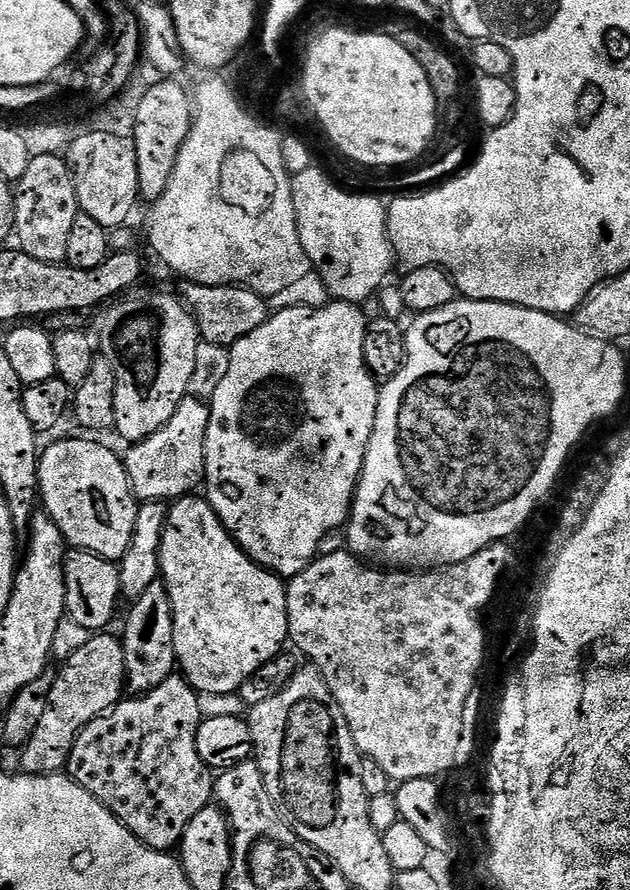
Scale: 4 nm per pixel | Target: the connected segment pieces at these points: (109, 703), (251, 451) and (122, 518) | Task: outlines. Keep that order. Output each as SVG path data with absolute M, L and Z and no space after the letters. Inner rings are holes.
M92 634L80 650L70 654L59 665L60 673L56 676L52 688L47 689L48 701L42 713L42 722L38 730L29 738L19 753L20 764L30 776L60 774L68 767L70 752L81 730L94 718L108 712L120 703L126 692L126 654L124 641L119 635Z
M342 300L329 302L324 304L321 308L284 308L281 312L273 311L266 322L262 322L262 326L258 326L258 330L253 330L250 334L246 334L246 338L238 338L238 342L231 345L230 348L230 370L226 373L226 379L219 384L218 390L214 390L212 399L210 401L210 426L206 430L206 466L204 467L204 484L208 493L206 499L208 505L218 514L218 518L224 523L225 528L231 536L234 537L236 543L246 553L255 564L260 564L263 568L268 569L270 572L275 572L281 578L291 578L302 574L302 570L306 570L306 566L310 566L313 560L316 559L318 553L321 551L320 543L327 538L331 532L336 532L345 527L348 522L349 516L352 514L352 500L356 497L356 487L360 481L362 474L362 466L366 458L366 450L370 446L370 434L374 430L374 418L378 410L378 398L380 397L380 388L378 381L374 379L371 372L366 366L366 358L364 357L364 343L366 342L366 330L368 329L368 317L365 309L359 303L348 303Z
M84 438L88 440L56 440L48 449L39 453L38 459L40 461L40 498L42 501L43 511L47 512L50 518L54 518L54 522L58 526L58 530L62 530L62 534L68 539L69 545L73 549L82 552L92 552L95 556L101 556L103 560L111 560L119 562L123 560L130 542L134 538L134 522L136 521L136 510L138 501L136 495L132 493L132 484L128 481L128 475L124 469L124 461L119 455L115 456L110 449L104 444L99 444L99 439Z

